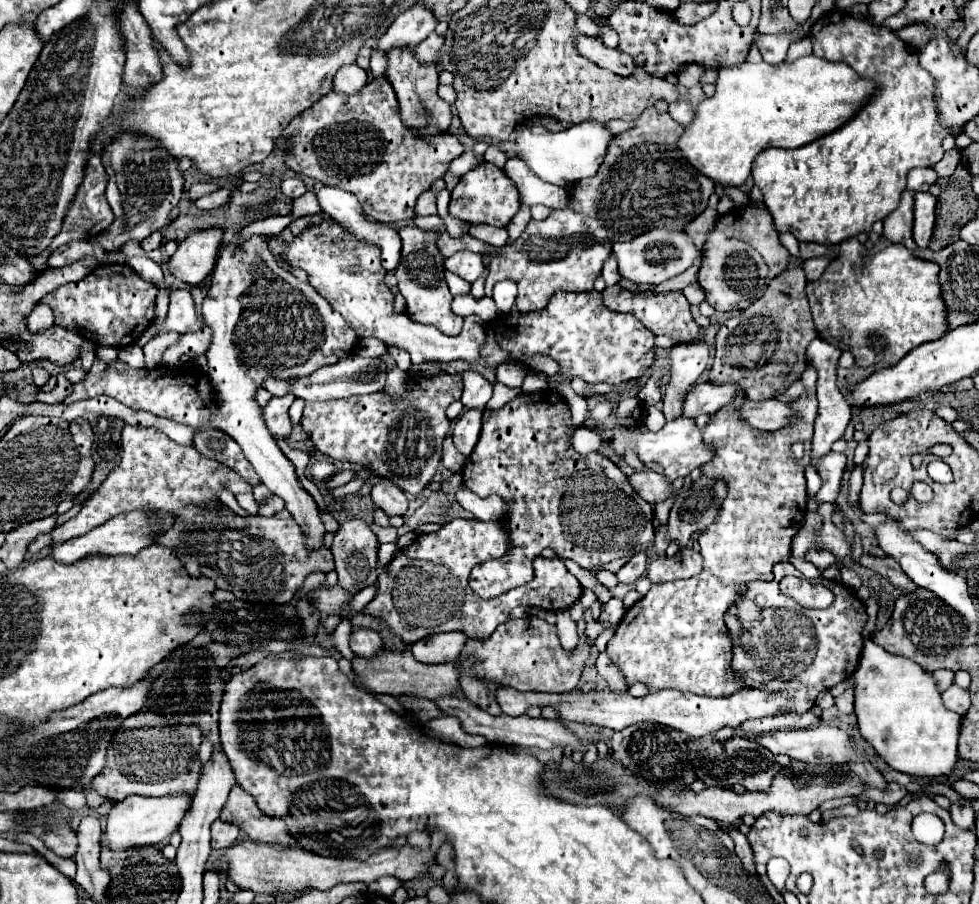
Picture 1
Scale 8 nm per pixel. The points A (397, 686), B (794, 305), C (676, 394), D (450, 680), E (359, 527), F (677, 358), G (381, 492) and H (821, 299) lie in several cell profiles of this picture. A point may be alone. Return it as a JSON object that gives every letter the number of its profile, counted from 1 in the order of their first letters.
{"A":1,"B":2,"C":3,"D":1,"E":4,"F":3,"G":5,"H":6}

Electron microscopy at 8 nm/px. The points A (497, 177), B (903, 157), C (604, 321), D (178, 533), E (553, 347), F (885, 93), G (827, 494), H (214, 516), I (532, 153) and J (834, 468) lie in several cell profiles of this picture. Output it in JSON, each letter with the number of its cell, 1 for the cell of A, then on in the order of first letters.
{"A":1,"B":2,"C":3,"D":4,"E":3,"F":2,"G":5,"H":4,"I":6,"J":5}

